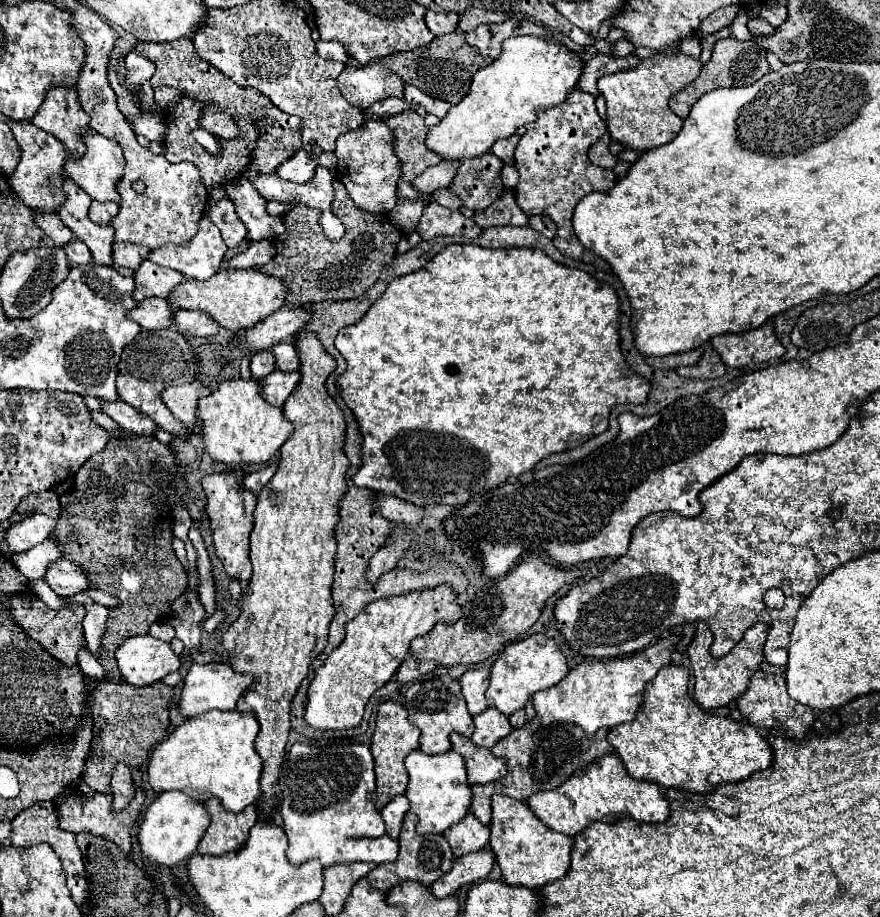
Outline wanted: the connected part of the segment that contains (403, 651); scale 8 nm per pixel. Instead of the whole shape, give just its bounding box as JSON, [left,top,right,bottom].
[305,585,461,729]

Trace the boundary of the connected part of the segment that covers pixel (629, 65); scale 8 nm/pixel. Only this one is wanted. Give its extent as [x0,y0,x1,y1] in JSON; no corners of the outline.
[579,55,639,97]

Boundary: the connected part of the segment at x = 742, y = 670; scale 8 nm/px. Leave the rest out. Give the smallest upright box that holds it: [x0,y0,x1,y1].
[687,621,763,709]

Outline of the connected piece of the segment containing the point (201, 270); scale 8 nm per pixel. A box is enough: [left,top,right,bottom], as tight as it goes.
[148,187,227,279]

